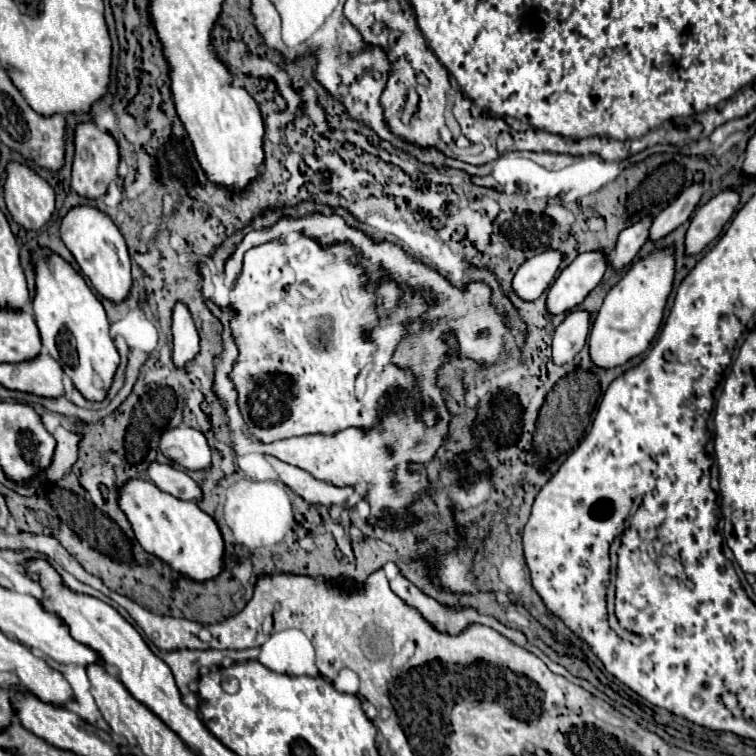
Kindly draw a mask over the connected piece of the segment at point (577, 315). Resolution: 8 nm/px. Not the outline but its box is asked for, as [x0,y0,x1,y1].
[552,310,588,366]

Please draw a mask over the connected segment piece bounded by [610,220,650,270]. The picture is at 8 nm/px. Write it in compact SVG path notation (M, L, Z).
M640 220L620 232L616 248L614 248L614 256L610 258L610 264L614 270L622 270L636 258L636 254L648 240L648 228L650 224L646 220Z

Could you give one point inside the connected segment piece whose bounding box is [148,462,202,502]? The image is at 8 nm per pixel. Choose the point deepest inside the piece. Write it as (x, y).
(179, 484)

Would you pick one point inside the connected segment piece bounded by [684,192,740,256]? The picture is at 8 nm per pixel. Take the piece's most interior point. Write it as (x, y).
(707, 222)

